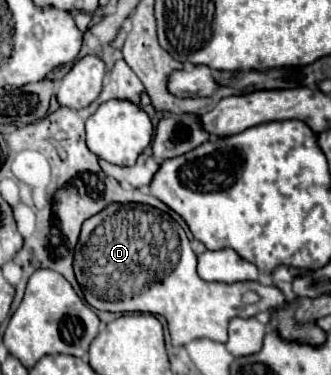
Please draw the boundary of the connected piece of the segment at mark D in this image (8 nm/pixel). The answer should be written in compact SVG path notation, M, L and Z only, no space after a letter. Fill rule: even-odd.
M138 202L128 204L110 204L102 212L90 216L82 224L82 232L74 250L74 274L84 292L86 302L96 310L108 312L150 312L164 316L170 328L172 344L184 346L196 338L210 338L216 342L226 342L226 328L230 318L254 316L264 310L274 310L284 304L284 294L274 286L264 286L260 282L236 282L220 284L206 282L196 274L196 254L190 248L186 232L174 220L160 218L154 224L154 208ZM244 292L256 292L260 300L256 304L244 304Z

